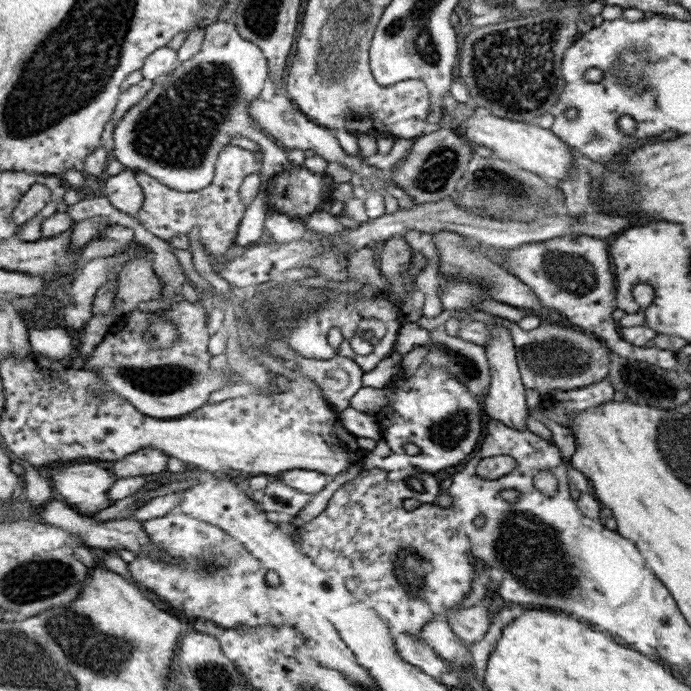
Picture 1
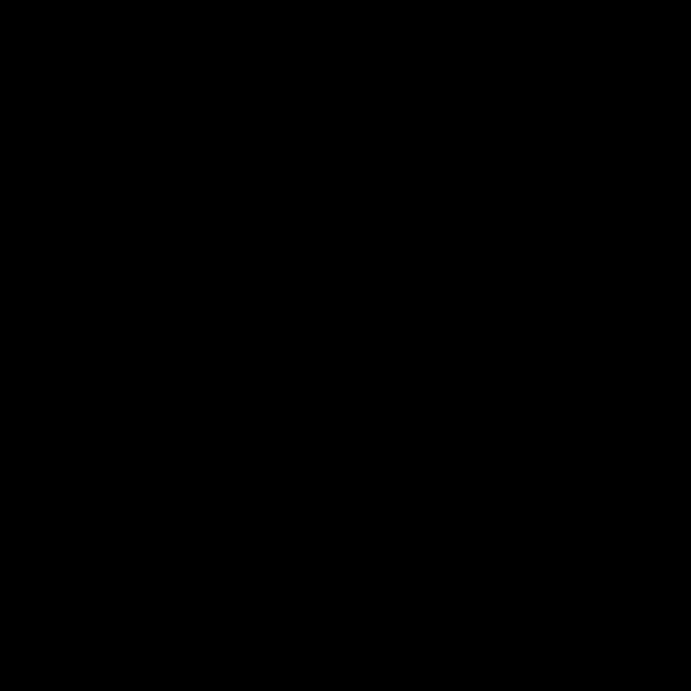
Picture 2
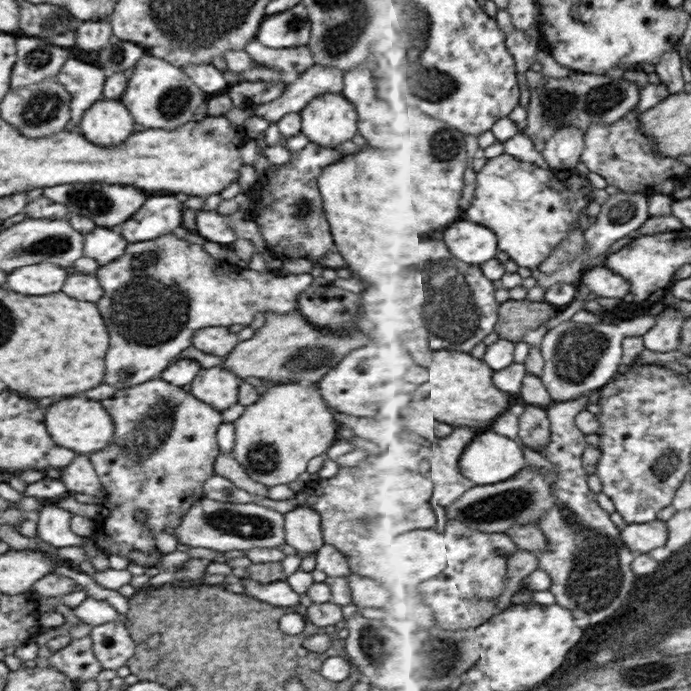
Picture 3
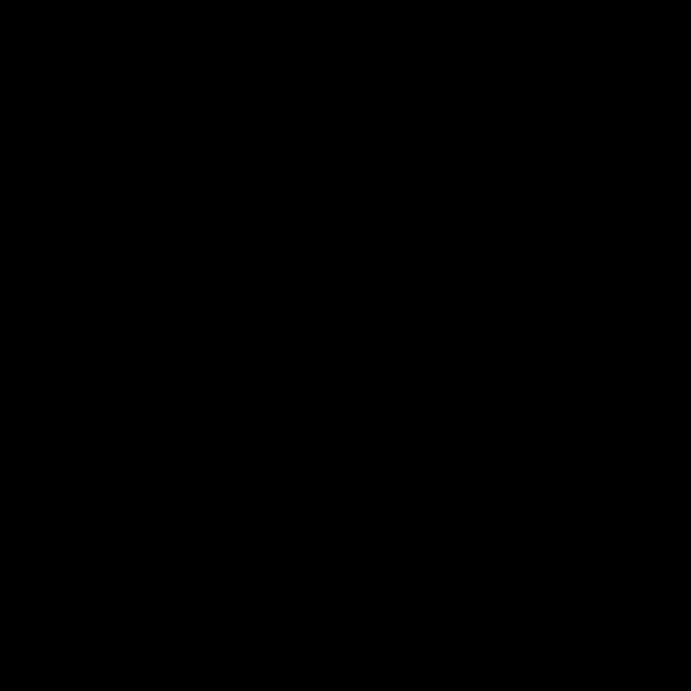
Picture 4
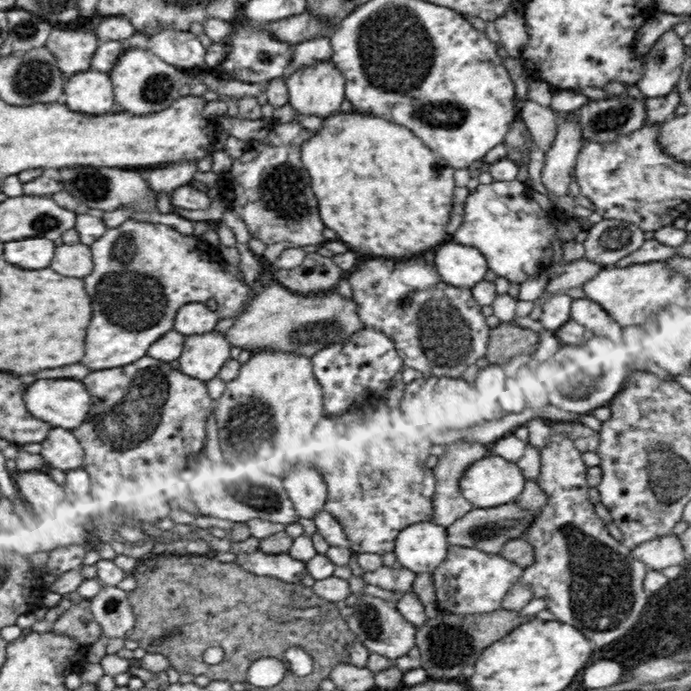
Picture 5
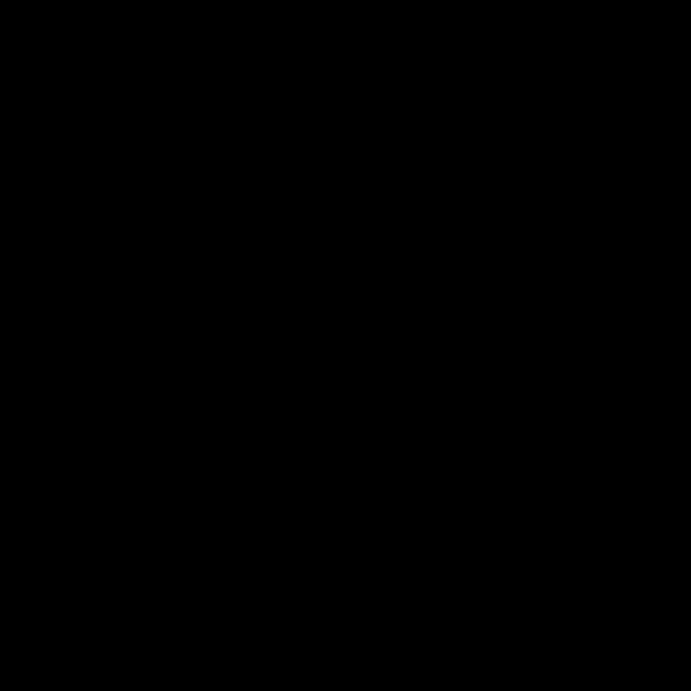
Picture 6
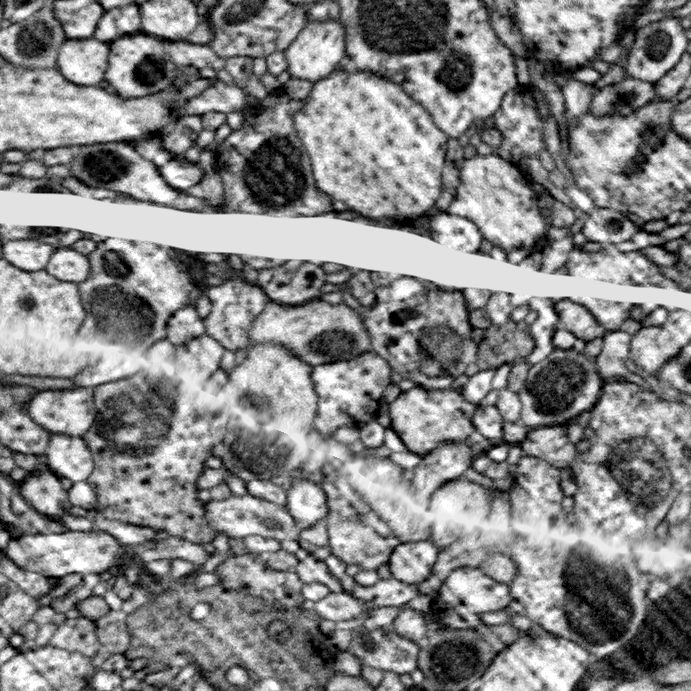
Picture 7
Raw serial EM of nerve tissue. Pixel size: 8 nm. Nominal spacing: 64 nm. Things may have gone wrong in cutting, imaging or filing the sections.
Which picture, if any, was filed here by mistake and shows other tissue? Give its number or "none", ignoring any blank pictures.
1

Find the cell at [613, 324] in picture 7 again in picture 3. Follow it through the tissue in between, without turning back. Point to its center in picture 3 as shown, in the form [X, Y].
[648, 262]

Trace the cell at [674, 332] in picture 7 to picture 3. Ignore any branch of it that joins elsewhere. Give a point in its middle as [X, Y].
[663, 337]

